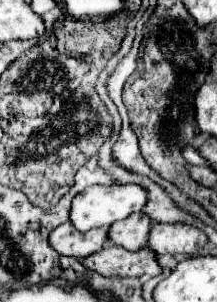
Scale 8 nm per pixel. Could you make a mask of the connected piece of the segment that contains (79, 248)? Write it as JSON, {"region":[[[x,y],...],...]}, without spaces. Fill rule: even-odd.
{"region":[[[66,221],[50,233],[50,245],[62,255],[84,259],[104,249],[108,241],[106,233],[108,229],[90,229],[86,233],[80,233],[78,229],[74,229],[74,225],[70,225],[70,221]]]}

